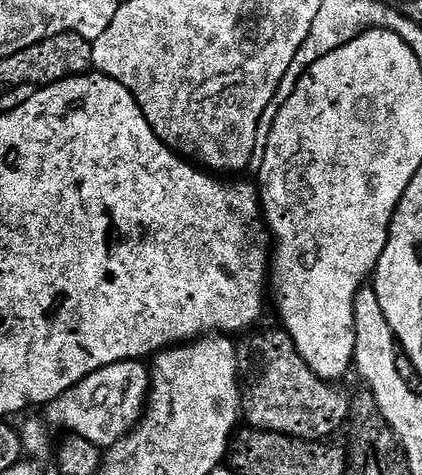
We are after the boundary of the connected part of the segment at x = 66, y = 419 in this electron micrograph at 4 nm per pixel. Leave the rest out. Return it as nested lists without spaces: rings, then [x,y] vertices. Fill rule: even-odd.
[[[120,360],[88,375],[83,382],[53,399],[44,407],[43,416],[50,427],[65,428],[70,435],[85,438],[97,448],[108,450],[132,432],[144,416],[150,383],[151,372],[144,363]]]

